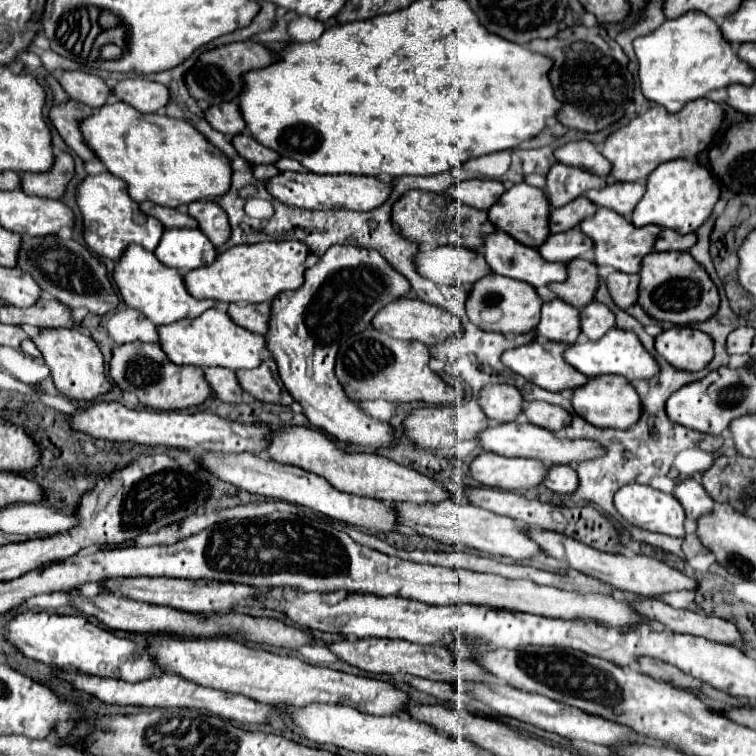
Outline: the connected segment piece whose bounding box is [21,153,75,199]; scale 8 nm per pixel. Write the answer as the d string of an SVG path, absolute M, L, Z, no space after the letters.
M61 153L49 173L23 173L21 187L27 195L61 199L65 195L67 183L75 175L75 163L69 153Z

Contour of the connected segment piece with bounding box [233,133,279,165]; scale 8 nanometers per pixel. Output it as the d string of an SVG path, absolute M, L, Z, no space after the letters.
M241 133L237 137L233 137L233 145L237 149L237 153L241 153L241 157L245 157L251 165L259 165L259 163L275 163L279 159L279 153L273 149L263 147L259 141L255 141L249 133Z

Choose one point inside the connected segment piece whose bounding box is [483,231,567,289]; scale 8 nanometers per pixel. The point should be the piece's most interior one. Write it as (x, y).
(506, 257)

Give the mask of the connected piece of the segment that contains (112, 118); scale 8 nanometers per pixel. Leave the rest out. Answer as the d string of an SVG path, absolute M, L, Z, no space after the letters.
M113 101L87 117L81 131L109 173L127 181L129 195L139 203L153 201L177 209L193 201L221 197L231 187L231 159L183 119L141 113L127 103Z

